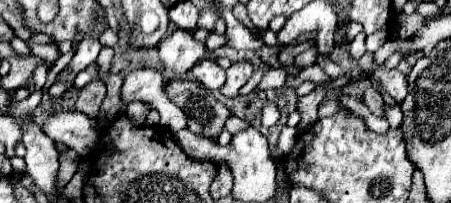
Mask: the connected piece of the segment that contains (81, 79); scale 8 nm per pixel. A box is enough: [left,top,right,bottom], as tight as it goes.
[72,62,98,90]

